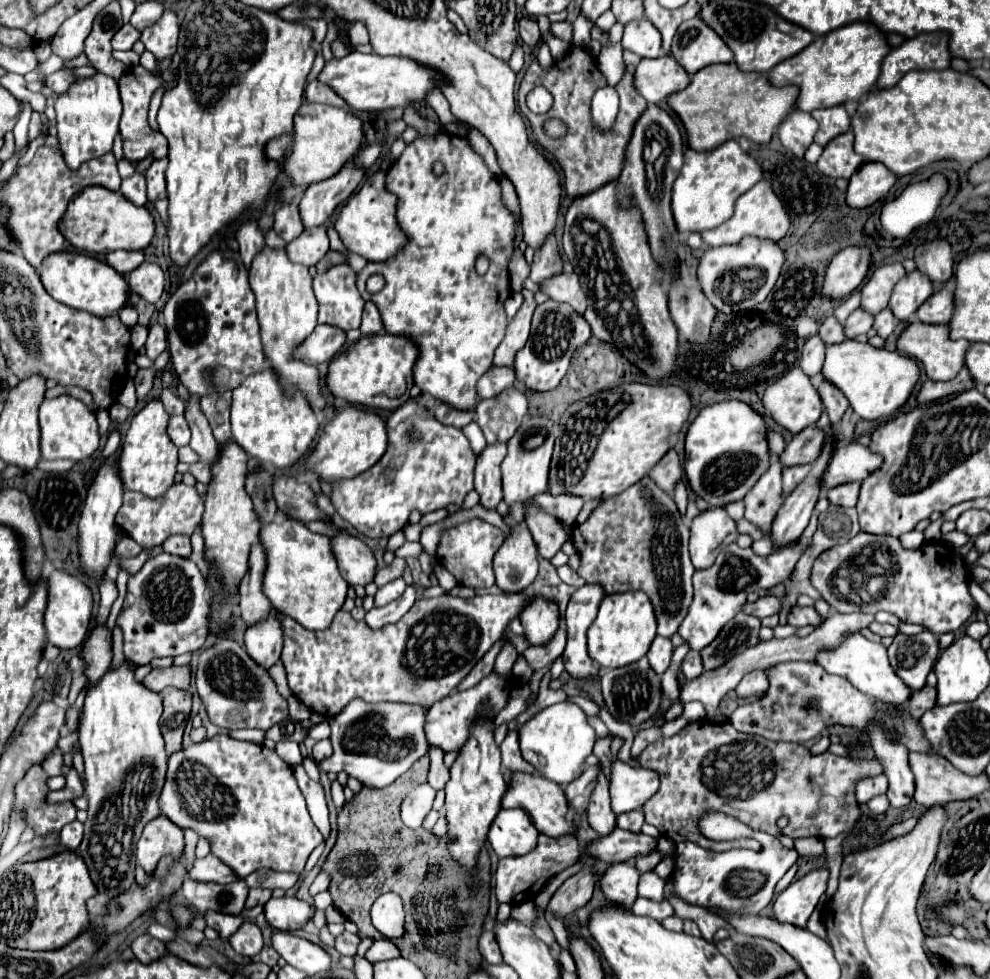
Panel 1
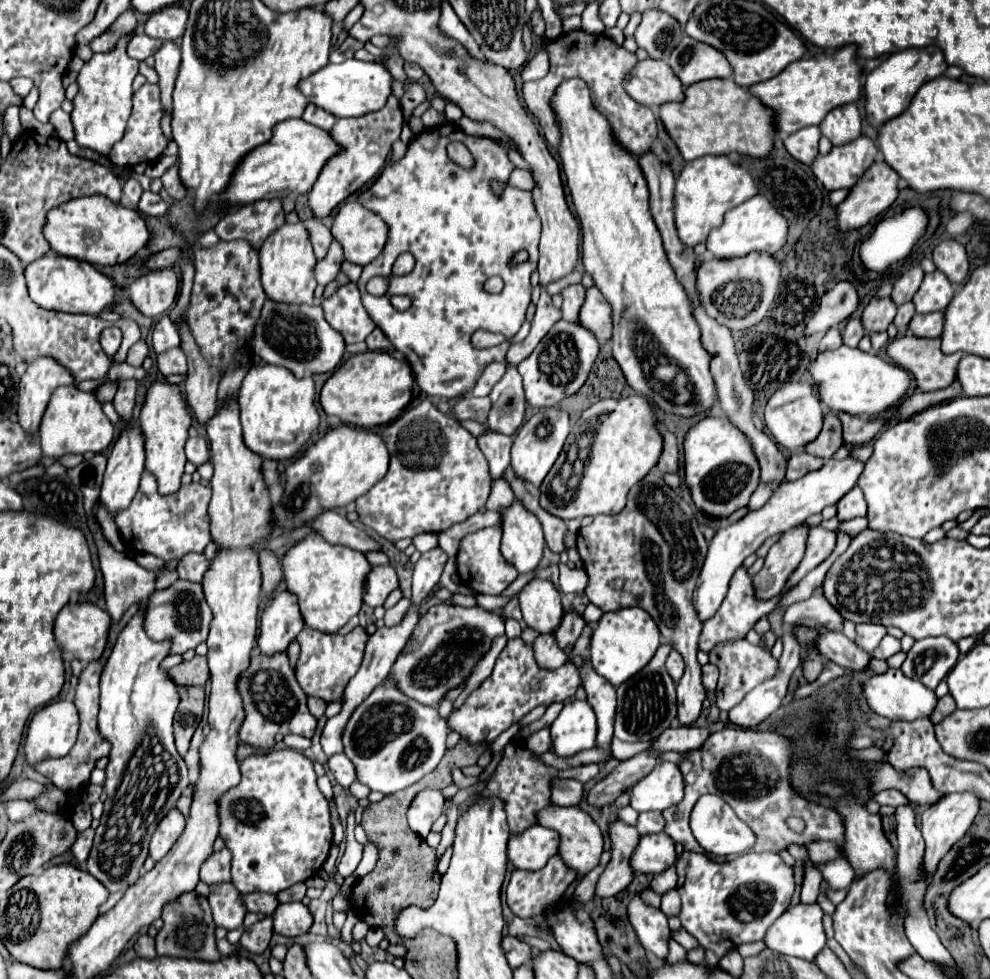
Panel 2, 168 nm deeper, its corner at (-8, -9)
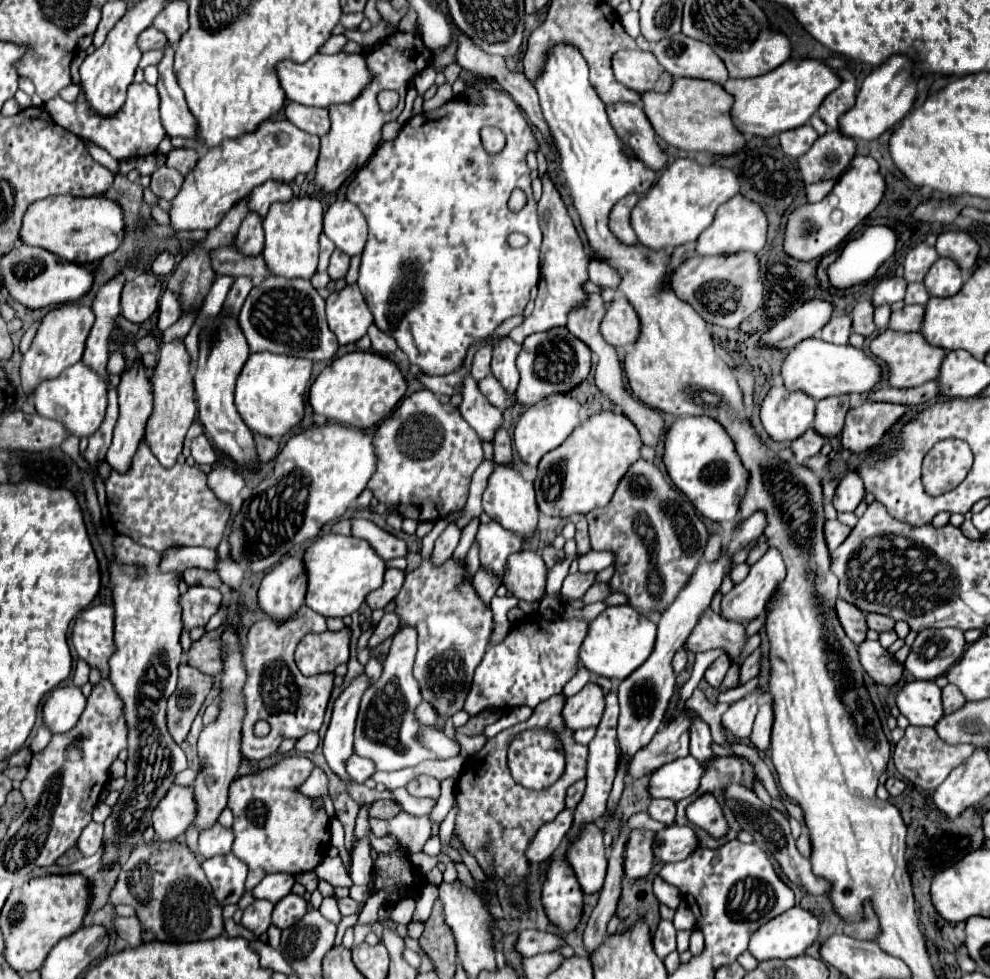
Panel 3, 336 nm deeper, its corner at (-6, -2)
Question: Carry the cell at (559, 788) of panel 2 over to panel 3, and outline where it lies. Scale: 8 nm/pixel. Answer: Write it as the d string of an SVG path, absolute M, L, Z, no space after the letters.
M580 780L580 782L576 782L576 784L572 784L572 786L568 788L568 794L566 794L566 808L568 808L568 810L574 810L576 804L582 800L582 796L584 796L584 786L586 786L586 782Z

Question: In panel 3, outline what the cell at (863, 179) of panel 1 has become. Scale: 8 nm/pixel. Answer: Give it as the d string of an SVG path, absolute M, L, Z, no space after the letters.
M856 156L824 200L816 204L804 204L790 212L784 230L784 252L796 260L814 260L826 254L828 250L836 248L878 206L882 194L884 178L878 170L878 162L870 156Z

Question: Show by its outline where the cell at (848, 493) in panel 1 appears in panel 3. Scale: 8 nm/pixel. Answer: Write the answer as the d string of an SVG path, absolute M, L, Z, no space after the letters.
M850 470L850 472L842 478L842 482L840 482L840 486L838 486L836 494L834 494L832 504L834 504L834 508L836 508L838 512L854 512L856 506L860 504L860 500L864 498L864 494L866 494L866 492L864 492L862 478L860 478L854 470Z

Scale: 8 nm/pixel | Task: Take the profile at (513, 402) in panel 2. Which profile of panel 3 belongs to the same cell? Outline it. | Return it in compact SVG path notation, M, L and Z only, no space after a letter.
M508 336L498 340L494 346L494 358L492 358L492 374L500 380L500 384L512 394L518 386L518 368L516 368L516 356L520 354L520 344L514 344Z

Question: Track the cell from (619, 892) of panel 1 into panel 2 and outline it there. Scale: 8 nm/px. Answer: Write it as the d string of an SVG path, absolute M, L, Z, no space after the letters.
M636 893L628 901L628 919L642 947L654 953L656 957L664 959L668 955L668 939L670 939L666 915L660 909L644 903L640 893Z

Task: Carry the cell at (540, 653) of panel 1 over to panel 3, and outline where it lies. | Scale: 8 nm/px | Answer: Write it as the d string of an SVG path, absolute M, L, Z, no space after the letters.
M576 572L564 578L562 584L562 596L564 598L580 598L594 582L598 572Z

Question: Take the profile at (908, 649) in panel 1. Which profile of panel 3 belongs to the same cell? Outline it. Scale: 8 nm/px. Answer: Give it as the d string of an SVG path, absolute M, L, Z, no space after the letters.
M958 628L922 630L904 666L916 680L934 680L960 660L964 644L964 632Z

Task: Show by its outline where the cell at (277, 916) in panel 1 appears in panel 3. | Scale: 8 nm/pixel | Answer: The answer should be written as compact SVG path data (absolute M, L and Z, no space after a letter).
M288 894L274 906L272 924L284 930L290 924L296 924L306 914L306 910L308 910L308 904L306 904L306 900L302 896Z

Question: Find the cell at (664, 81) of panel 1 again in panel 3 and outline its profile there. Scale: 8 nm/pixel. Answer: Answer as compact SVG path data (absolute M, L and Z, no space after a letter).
M622 50L612 56L612 70L620 84L642 94L648 90L668 92L672 76L658 64L650 52Z

